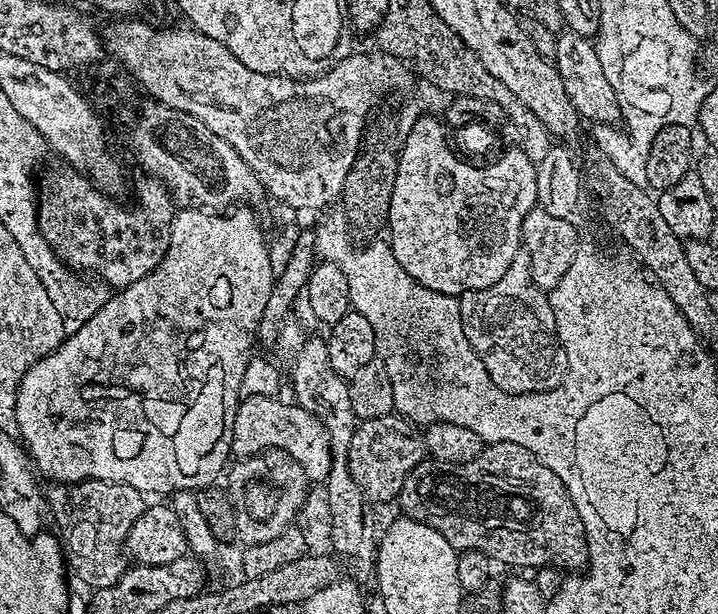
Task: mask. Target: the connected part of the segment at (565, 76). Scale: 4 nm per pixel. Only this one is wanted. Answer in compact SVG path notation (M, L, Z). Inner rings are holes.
M567 30L559 33L556 41L558 42L558 54L554 63L566 86L566 94L574 102L577 112L585 121L593 120L596 126L615 125L621 119L621 97L614 90L609 69L600 61L602 56L597 45L589 37Z

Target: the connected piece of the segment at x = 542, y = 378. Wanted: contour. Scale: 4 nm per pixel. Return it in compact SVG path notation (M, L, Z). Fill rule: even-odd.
M523 246L494 286L466 292L459 301L460 321L466 338L480 355L492 381L503 392L549 392L564 380L568 358L556 334L554 310L545 289L538 287L530 274L530 254Z

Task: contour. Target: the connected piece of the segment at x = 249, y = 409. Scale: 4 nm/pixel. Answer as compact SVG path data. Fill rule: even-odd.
M272 394L244 396L237 404L232 427L231 455L251 458L269 450L279 450L300 464L309 481L327 481L332 465L332 443L327 430L324 429L324 423L299 404L279 404L274 397Z

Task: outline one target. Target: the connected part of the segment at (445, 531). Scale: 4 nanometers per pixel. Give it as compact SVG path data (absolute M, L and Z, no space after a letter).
M514 442L488 444L478 454L478 458L474 458L470 462L462 462L461 464L451 464L450 462L425 458L421 464L414 466L412 473L406 478L406 482L402 486L398 497L399 504L401 510L404 511L401 513L405 517L421 520L426 526L438 530L438 534L442 534L446 538L446 542L450 542L450 546L456 549L457 553L482 551L497 565L499 563L513 564L516 568L529 568L529 570L535 570L545 566L551 566L561 570L580 570L585 567L587 561L588 543L584 537L582 518L578 518L578 510L574 506L574 502L570 498L570 494L566 490L562 478L558 478L558 474L554 474L554 470L550 470L550 466L543 464L533 452L526 450L526 446L522 446L521 444L515 444Z

